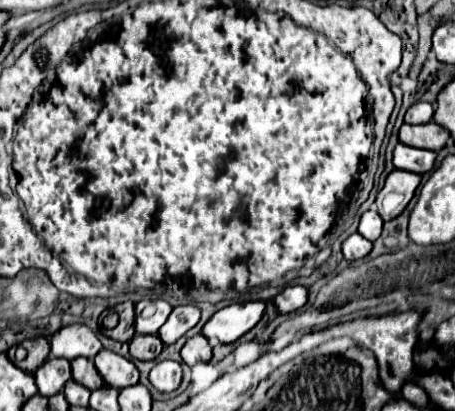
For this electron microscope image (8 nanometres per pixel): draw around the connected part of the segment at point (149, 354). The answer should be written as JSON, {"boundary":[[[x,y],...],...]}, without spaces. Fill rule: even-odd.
{"boundary":[[[135,335],[129,341],[129,353],[141,361],[153,361],[163,349],[163,343],[157,335]]]}

